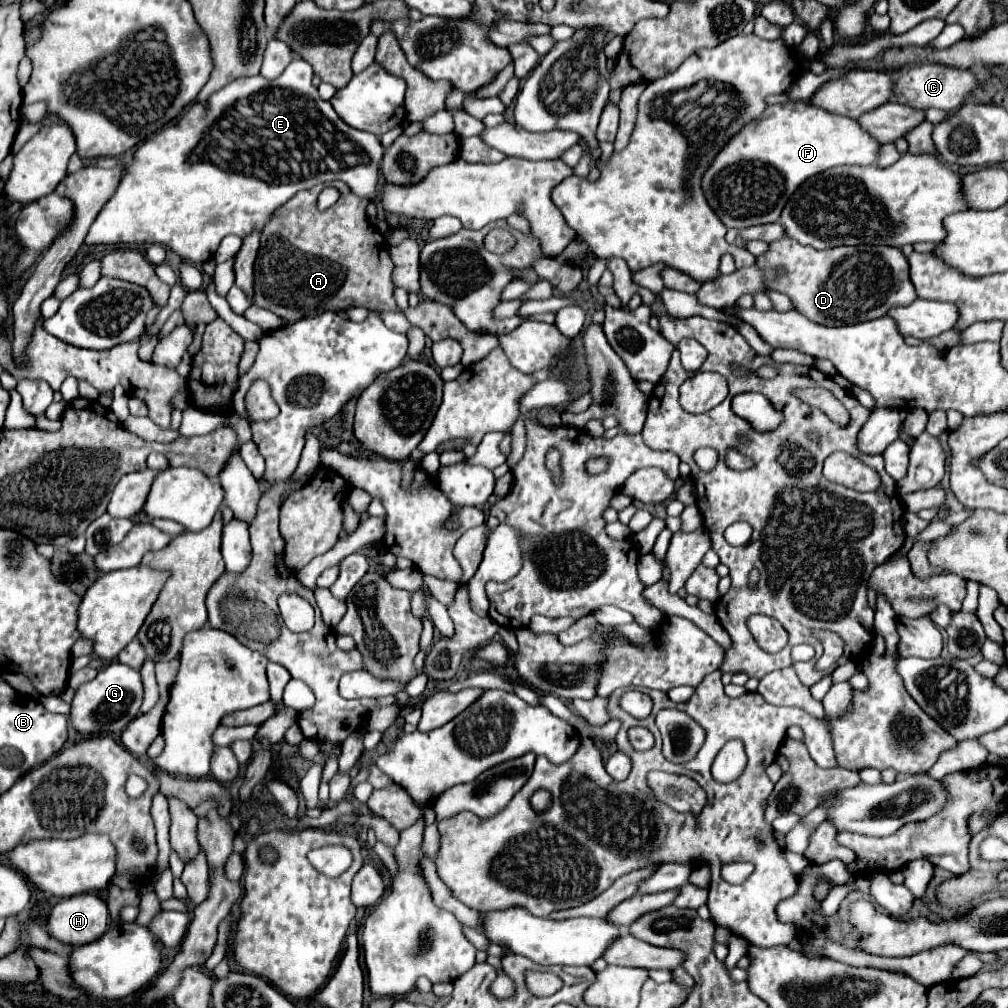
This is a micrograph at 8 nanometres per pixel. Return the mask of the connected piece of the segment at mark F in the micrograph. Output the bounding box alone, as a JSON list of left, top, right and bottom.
[701,102,879,228]

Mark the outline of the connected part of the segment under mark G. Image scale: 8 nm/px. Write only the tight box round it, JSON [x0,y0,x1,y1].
[71,662,143,734]

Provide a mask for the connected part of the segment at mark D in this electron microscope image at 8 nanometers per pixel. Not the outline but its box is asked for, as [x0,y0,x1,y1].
[757,236,917,326]

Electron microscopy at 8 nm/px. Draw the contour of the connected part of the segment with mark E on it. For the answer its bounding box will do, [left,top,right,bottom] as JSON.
[85,58,383,264]

